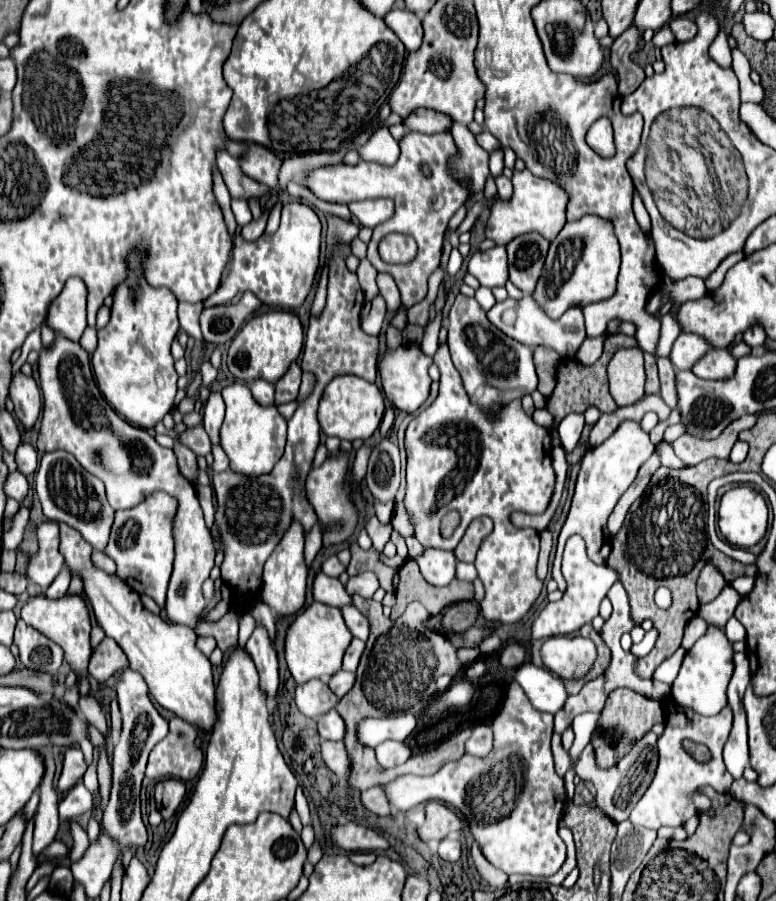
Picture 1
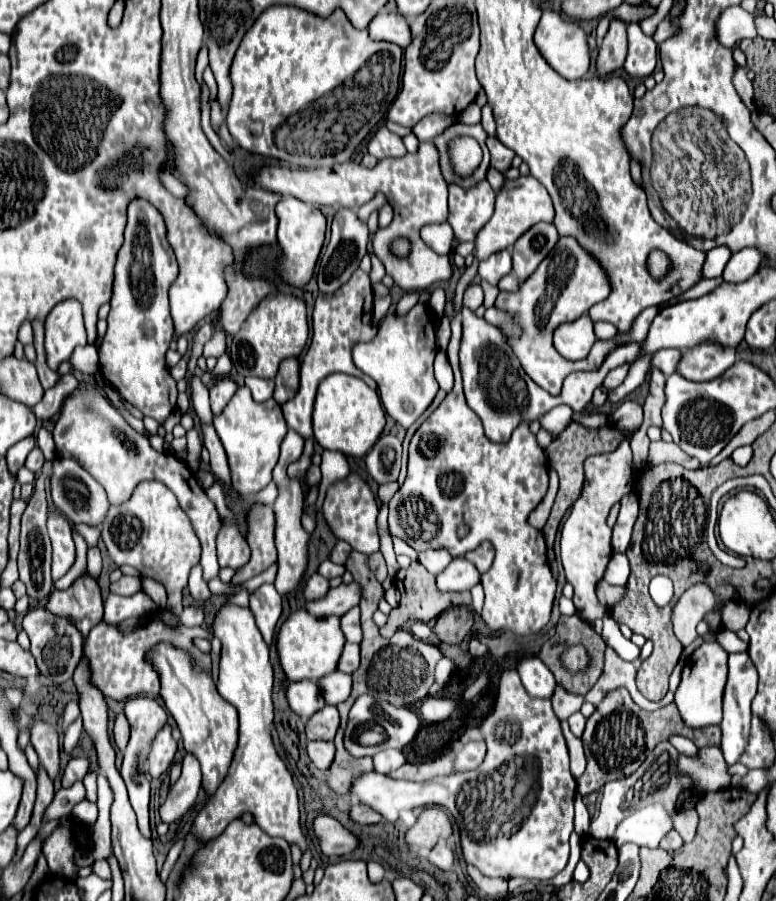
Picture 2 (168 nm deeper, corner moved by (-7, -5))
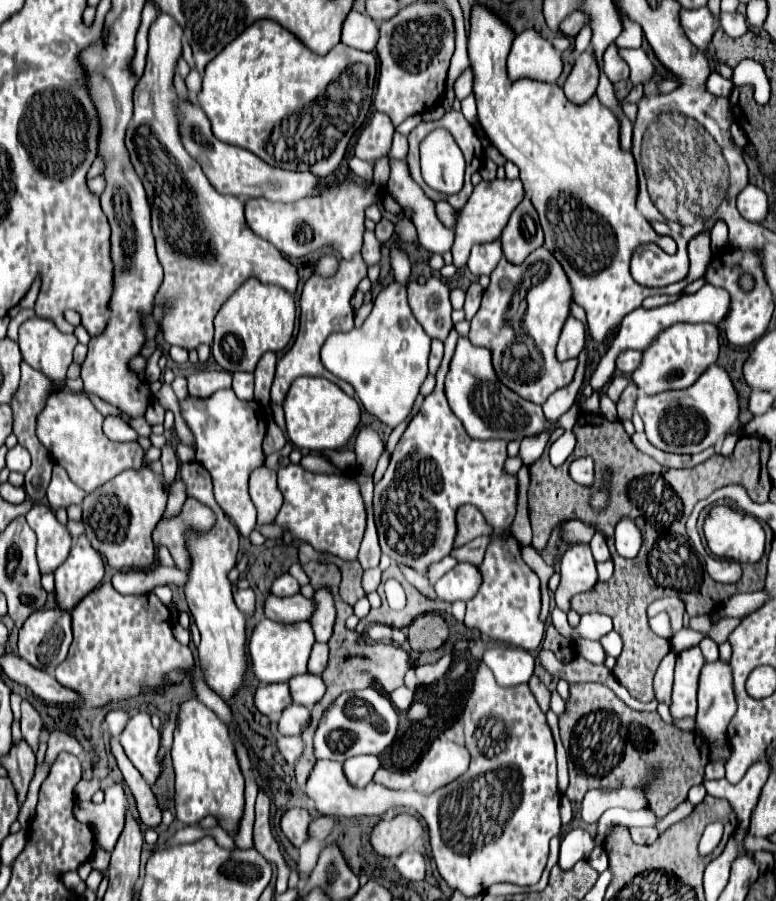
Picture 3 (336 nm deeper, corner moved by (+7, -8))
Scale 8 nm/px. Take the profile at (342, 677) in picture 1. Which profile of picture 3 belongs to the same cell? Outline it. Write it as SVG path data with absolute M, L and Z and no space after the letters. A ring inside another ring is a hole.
M309 672L293 676L287 684L289 684L289 690L291 690L293 702L307 706L307 708L311 708L325 694L325 684L323 684L321 676L315 676L315 674L309 674Z

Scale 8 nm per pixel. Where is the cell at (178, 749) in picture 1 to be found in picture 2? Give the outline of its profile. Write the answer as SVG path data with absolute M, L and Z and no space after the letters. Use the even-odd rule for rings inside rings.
M171 725L159 731L159 737L153 743L153 751L149 755L149 773L151 777L161 777L169 771L177 753L177 741L171 735Z

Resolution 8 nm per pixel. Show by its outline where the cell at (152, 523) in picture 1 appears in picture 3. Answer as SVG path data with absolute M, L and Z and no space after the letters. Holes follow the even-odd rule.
M149 448L145 450L143 464L137 470L125 470L117 474L113 480L89 492L83 500L83 526L85 536L91 540L93 548L97 548L111 568L121 570L123 566L147 570L155 564L155 546L151 534L161 520L167 504L169 484L161 474L155 474L149 464L159 460L161 450Z

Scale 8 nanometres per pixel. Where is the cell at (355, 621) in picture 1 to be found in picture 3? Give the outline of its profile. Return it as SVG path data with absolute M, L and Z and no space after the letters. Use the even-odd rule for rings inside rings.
M321 588L313 594L315 610L309 618L315 640L317 642L327 642L331 632L333 632L333 620L335 620L335 608L333 608L333 596L327 588Z

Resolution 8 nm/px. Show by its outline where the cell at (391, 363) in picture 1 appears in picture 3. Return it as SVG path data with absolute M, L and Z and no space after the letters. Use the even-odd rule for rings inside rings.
M393 282L377 294L375 306L361 328L353 328L345 334L337 332L325 340L321 362L329 372L355 388L359 402L369 414L395 428L411 412L427 376L429 350L431 340L425 336L425 330L405 300L405 286Z

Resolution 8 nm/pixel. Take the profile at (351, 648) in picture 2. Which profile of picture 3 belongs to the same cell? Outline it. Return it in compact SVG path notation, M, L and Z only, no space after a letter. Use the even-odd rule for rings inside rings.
M315 642L315 644L313 644L313 650L311 650L311 658L309 658L307 670L309 670L311 674L321 674L321 672L325 670L327 656L329 656L329 648L327 648L327 644Z

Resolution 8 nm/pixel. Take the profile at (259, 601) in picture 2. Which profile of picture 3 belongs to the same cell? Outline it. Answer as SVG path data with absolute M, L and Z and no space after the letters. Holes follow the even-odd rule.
M233 588L233 598L235 598L235 604L241 612L245 612L247 616L253 614L255 610L255 594L251 588L247 590L239 590L239 588Z

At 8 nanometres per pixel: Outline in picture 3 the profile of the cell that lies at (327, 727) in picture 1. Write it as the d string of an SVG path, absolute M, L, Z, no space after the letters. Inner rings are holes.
M289 704L279 718L279 734L283 736L291 736L291 734L299 734L301 728L305 728L305 724L309 724L309 710L305 706L297 706L297 704Z

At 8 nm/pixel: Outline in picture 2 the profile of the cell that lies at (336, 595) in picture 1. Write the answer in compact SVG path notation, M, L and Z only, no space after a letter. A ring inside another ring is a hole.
M319 573L311 575L305 583L305 589L303 589L307 601L319 601L327 595L327 591L329 591L329 581L325 577L321 577Z

